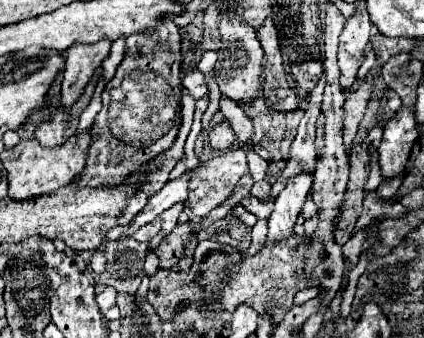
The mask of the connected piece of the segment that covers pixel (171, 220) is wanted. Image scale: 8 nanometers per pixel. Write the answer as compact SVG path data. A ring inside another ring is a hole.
M175 203L175 207L163 211L163 215L161 215L161 229L165 233L169 233L177 225L177 217L179 217L181 209L183 209L183 203Z

